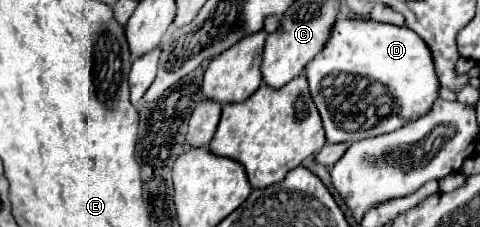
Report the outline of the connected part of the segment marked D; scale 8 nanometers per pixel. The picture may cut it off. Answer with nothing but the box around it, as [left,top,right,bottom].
[306,18,440,144]

